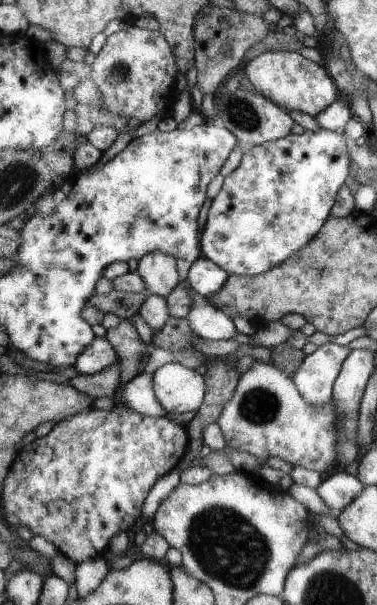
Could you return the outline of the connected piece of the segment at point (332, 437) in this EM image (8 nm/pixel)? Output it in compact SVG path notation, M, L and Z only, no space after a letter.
M252 357L251 360L247 370L238 377L232 396L223 406L216 421L223 434L226 449L251 454L261 464L265 463L268 456L277 456L291 466L299 466L322 476L329 474L339 460L339 454L337 454L339 450L335 448L335 444L339 442L337 424L335 424L337 406L333 404L333 398L329 398L329 402L323 406L311 406L303 401L295 384L274 366L274 362L265 362L261 358Z

